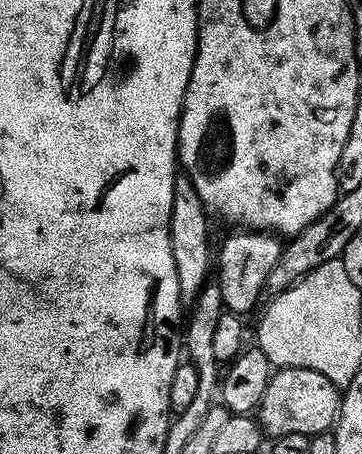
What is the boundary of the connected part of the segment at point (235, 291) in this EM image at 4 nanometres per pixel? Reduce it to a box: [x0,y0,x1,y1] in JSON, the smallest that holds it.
[214,231,282,315]

